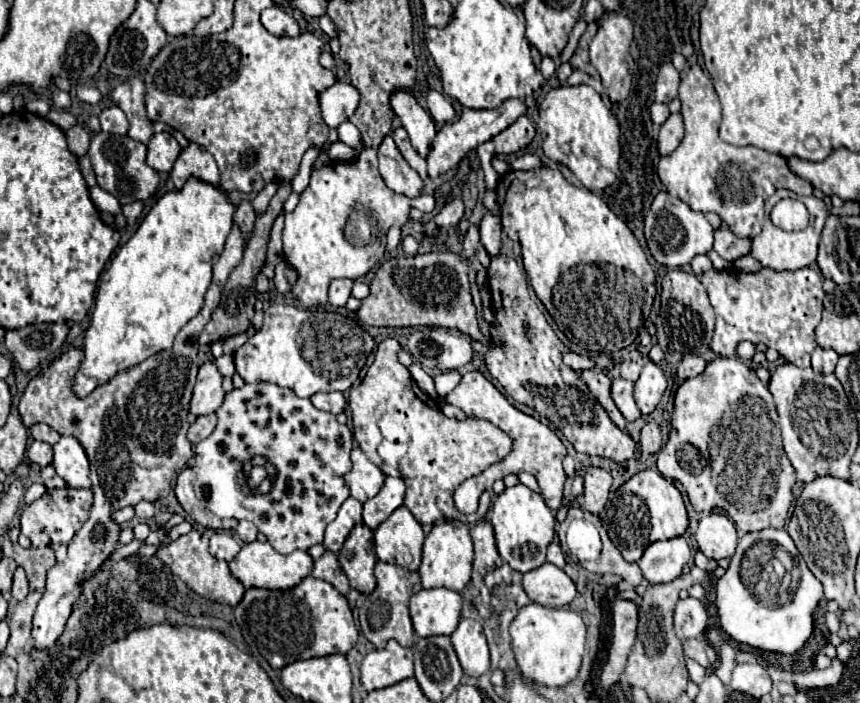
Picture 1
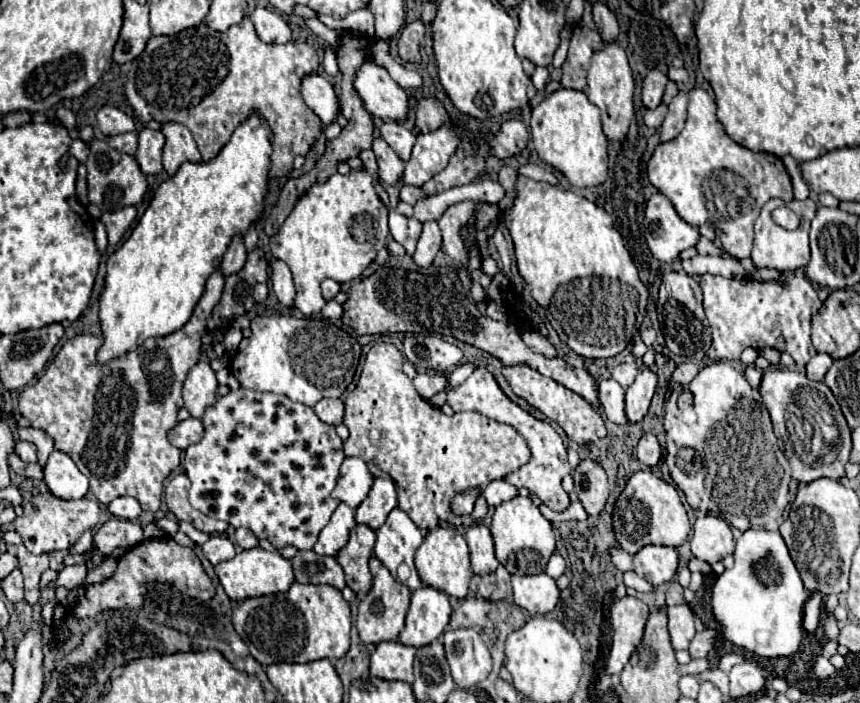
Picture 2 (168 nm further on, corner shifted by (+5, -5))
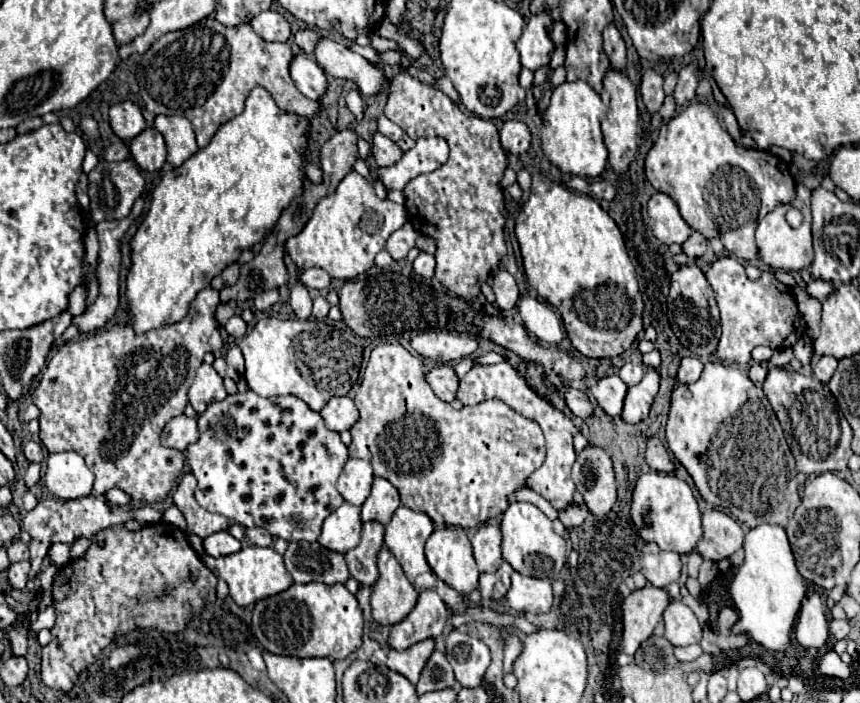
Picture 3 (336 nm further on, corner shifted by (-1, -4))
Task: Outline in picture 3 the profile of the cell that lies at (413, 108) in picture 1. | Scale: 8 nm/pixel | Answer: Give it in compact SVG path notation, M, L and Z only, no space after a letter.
M319 37L315 45L315 59L329 75L355 81L363 95L377 95L383 87L385 75L381 69L351 51L347 45L329 37Z

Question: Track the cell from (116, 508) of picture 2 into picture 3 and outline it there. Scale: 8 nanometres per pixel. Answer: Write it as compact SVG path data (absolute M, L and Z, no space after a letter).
M111 489L105 493L105 499L111 503L111 505L129 505L131 503L131 497L125 493L125 491L119 491L119 489Z

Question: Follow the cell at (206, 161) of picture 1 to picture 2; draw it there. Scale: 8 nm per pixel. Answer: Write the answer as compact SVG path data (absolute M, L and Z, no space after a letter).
M163 124L161 130L167 138L163 148L163 168L169 176L173 176L183 162L201 162L199 148L191 136L191 132L183 124Z

